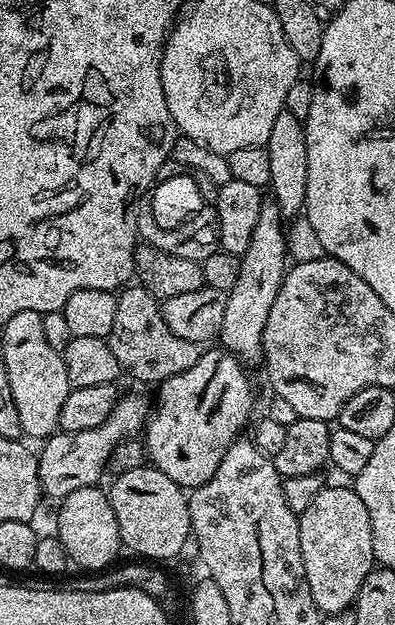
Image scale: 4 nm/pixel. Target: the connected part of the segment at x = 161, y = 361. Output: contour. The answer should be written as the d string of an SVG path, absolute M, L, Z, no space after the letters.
M140 284L126 285L117 294L115 320L107 341L126 375L154 384L179 376L179 372L187 372L187 368L197 363L203 353L198 343L183 340L183 336L175 336L175 332L167 328L167 322L161 315L161 302Z

